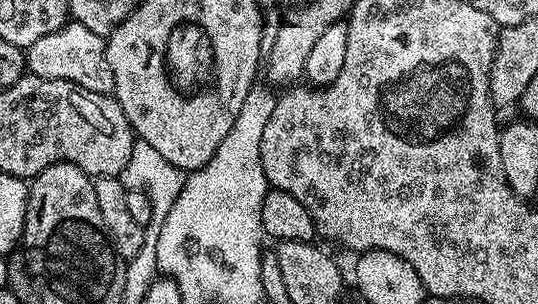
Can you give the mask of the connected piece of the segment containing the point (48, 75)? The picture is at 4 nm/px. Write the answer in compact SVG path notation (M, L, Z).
M65 23L58 31L50 35L42 35L38 43L34 43L26 51L26 69L33 77L42 79L62 79L95 93L112 93L114 87L114 71L110 71L110 63L106 63L105 38L94 35L90 27L82 27L75 23Z

